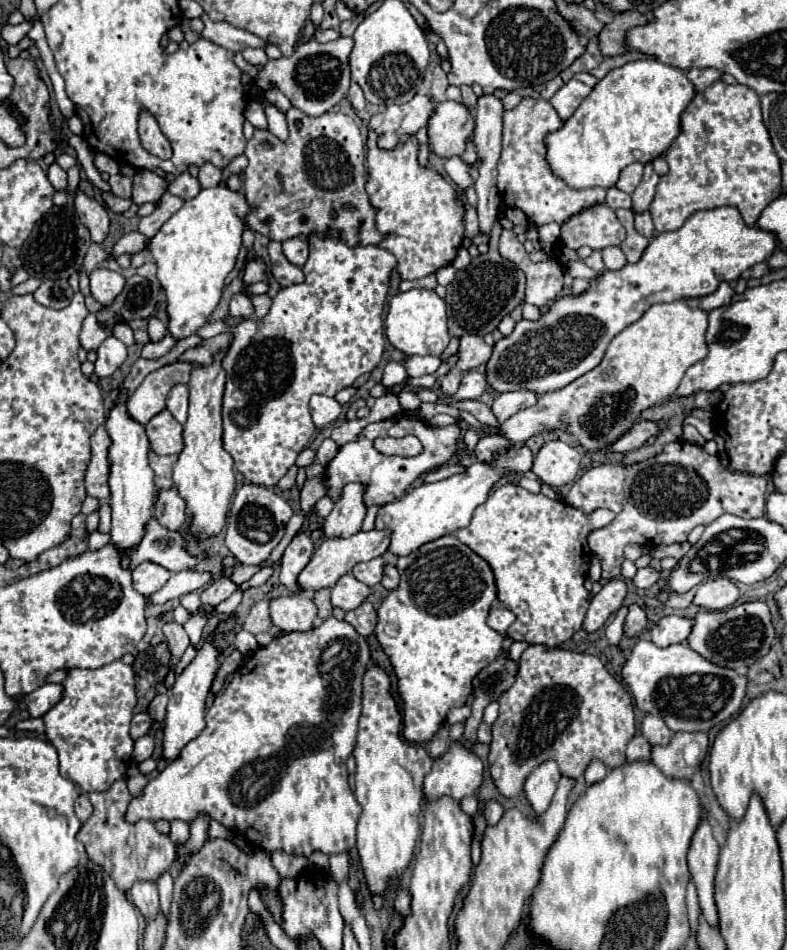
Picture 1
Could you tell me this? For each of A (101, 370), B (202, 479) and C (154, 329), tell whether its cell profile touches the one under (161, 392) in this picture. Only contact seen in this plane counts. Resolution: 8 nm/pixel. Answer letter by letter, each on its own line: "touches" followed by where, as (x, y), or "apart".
A: apart
B: touches (189, 375)
C: apart

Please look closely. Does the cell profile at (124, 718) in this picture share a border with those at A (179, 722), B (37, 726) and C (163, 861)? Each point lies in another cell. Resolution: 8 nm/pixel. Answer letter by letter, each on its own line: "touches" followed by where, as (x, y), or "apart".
A: apart
B: touches (44, 726)
C: touches (105, 789)

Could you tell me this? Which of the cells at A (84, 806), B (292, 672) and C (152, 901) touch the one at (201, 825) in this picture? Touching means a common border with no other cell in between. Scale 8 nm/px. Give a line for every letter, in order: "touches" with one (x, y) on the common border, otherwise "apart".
A: apart
B: touches (200, 815)
C: apart

